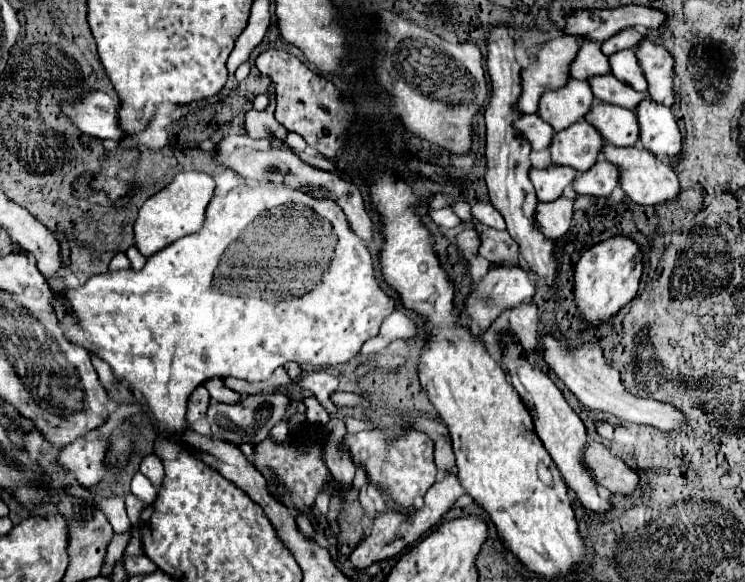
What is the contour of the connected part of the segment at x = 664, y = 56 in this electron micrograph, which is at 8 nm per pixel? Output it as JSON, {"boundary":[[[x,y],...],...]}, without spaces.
{"boundary":[[[650,39],[642,41],[636,49],[640,67],[648,77],[648,93],[654,101],[666,103],[674,99],[674,57],[670,51]]]}

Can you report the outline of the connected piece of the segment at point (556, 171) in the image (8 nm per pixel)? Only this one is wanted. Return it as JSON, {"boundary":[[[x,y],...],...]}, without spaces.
{"boundary":[[[554,165],[550,169],[530,169],[530,181],[536,187],[538,201],[556,201],[564,187],[572,183],[574,179],[574,169],[572,167],[560,167]]]}

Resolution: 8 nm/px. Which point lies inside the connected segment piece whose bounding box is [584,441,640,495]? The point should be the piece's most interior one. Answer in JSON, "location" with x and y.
{"location":[617,477]}

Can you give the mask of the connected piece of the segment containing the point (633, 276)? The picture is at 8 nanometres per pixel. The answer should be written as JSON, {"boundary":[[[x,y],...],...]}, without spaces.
{"boundary":[[[614,235],[606,241],[590,247],[578,261],[574,271],[574,297],[582,317],[598,325],[618,313],[626,303],[630,303],[638,291],[638,283],[644,271],[644,251],[628,235]]]}

